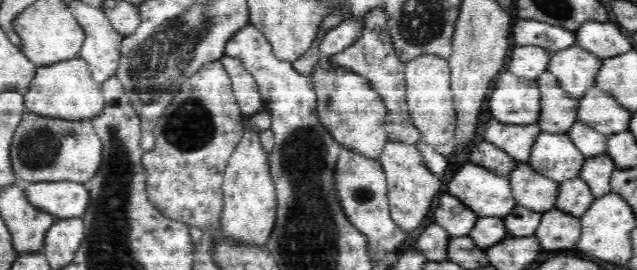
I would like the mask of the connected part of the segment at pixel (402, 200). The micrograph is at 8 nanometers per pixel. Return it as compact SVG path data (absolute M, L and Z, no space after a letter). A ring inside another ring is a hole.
M389 140L377 158L387 177L387 191L391 220L405 232L412 232L424 222L434 196L440 192L442 182L423 161L415 145Z

